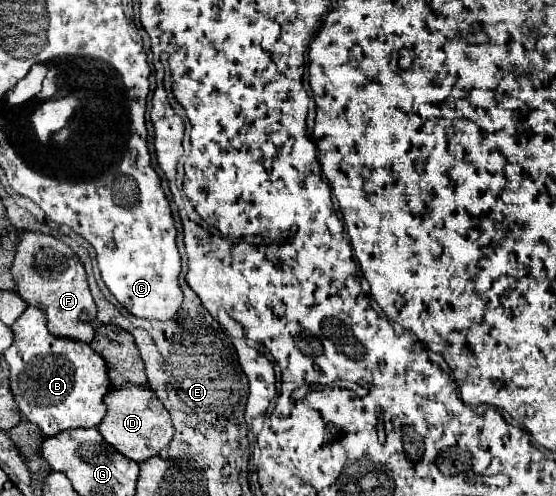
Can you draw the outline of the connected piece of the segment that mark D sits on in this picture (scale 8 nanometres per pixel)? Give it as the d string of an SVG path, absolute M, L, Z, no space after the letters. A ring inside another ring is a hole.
M125 384L121 388L113 388L105 396L105 404L109 406L109 412L103 418L101 426L97 428L101 430L101 436L105 438L105 442L117 448L123 456L135 462L141 462L159 454L161 448L167 448L171 444L175 434L171 416L149 386Z

